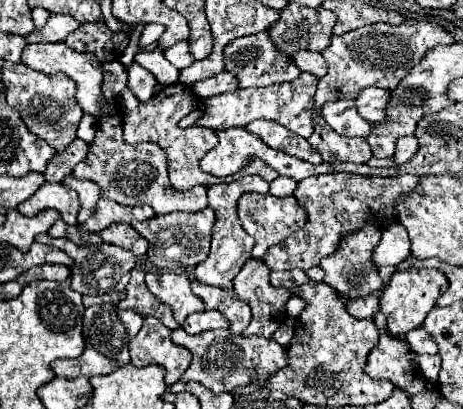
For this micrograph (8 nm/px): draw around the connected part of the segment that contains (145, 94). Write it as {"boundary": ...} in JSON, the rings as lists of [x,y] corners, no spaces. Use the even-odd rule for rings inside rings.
{"boundary":[[[132,63],[128,67],[128,89],[138,97],[140,103],[148,103],[154,97],[154,85],[156,85],[156,77],[146,71],[144,67]]]}

